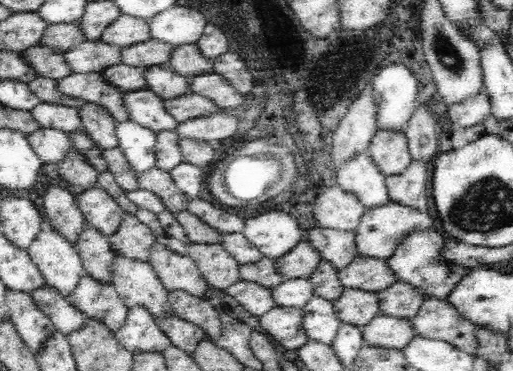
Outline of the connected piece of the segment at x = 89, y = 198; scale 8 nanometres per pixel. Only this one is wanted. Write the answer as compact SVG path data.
M87 188L77 195L76 203L87 225L99 229L107 237L117 232L124 210L105 189Z

